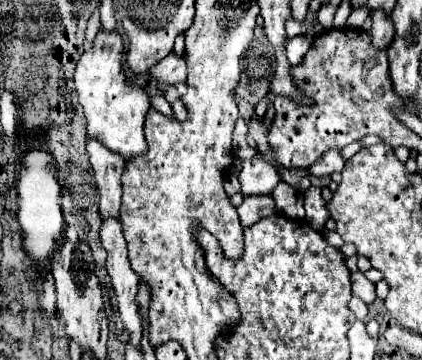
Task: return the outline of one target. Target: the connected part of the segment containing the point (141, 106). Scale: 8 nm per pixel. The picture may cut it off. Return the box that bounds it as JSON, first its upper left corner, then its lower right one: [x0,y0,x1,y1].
[74,29,150,161]

